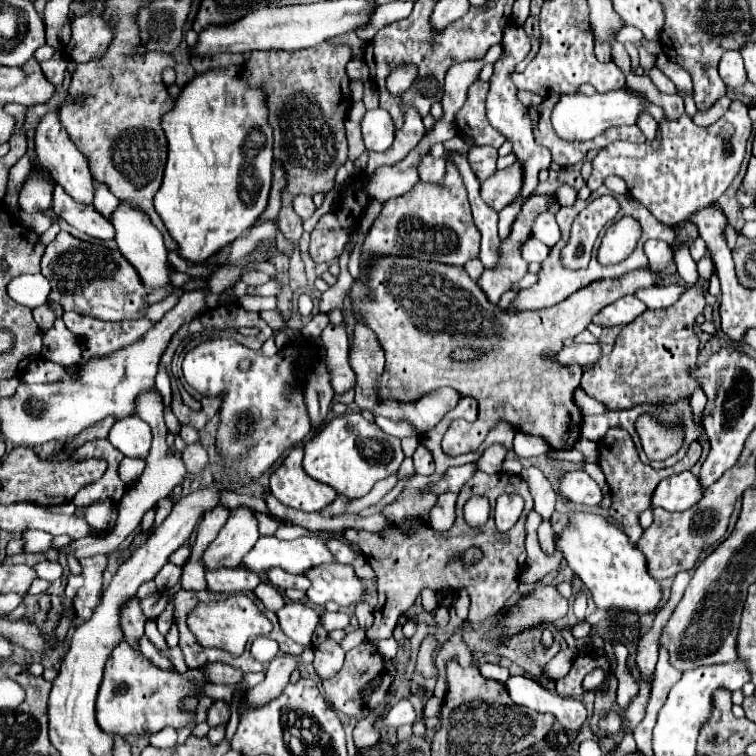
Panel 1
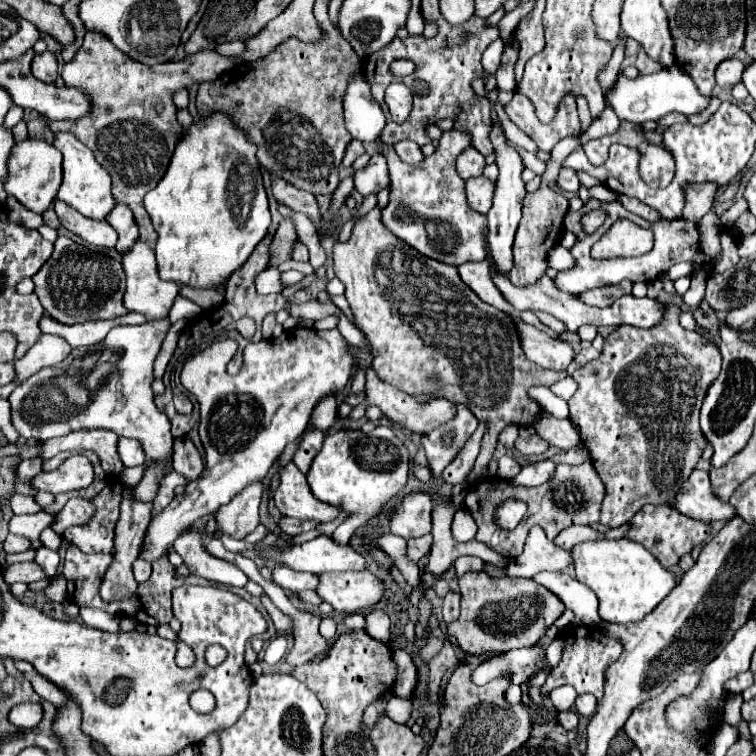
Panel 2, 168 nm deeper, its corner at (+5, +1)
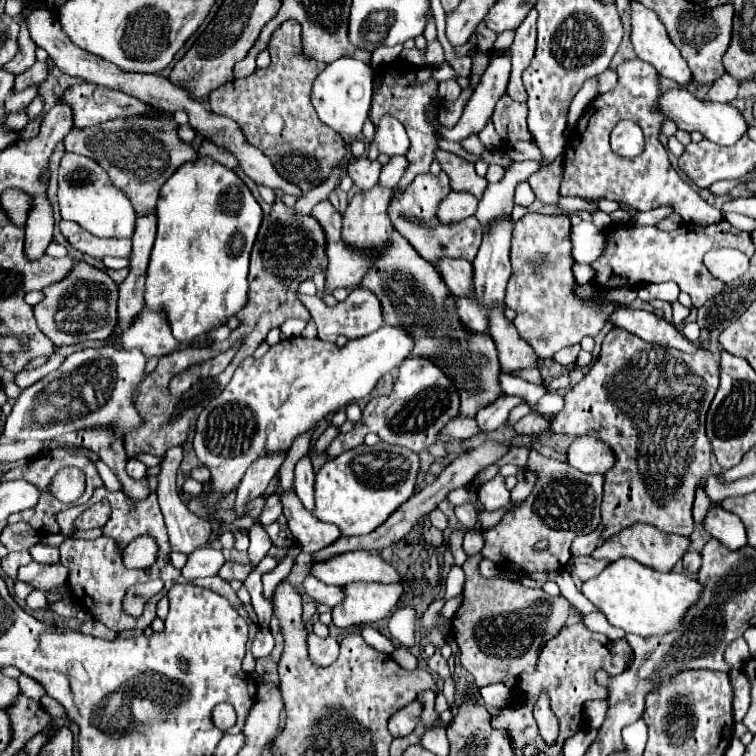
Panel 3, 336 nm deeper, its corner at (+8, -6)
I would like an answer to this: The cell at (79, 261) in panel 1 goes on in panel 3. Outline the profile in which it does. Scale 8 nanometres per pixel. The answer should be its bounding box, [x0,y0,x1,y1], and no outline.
[34,259,118,347]

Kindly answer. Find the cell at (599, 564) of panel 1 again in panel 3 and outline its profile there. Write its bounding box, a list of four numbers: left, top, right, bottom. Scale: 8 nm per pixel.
[582,557,702,637]

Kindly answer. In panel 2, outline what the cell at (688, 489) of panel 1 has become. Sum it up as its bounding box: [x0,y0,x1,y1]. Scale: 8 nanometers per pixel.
[675,470,737,522]

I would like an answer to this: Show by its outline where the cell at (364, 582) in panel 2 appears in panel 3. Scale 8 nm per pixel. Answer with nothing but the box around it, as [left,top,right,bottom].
[332,583,404,629]

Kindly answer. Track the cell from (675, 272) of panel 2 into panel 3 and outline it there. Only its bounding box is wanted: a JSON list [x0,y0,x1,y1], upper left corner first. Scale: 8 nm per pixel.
[638,281,678,303]

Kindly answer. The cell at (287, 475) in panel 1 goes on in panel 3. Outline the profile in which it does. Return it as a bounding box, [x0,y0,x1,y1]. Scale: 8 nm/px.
[280,491,340,553]

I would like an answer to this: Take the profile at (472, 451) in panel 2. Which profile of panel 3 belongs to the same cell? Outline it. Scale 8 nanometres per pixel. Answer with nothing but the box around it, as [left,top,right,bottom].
[476,395,522,435]

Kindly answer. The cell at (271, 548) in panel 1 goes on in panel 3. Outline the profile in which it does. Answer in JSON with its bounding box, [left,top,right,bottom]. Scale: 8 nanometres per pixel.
[310,551,400,585]

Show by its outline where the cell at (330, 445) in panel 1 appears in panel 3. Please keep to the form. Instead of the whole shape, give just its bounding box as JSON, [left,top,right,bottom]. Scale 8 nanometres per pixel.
[314,443,418,536]

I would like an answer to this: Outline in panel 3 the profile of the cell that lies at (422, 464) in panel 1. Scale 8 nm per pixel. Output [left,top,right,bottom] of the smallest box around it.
[428,509,448,531]

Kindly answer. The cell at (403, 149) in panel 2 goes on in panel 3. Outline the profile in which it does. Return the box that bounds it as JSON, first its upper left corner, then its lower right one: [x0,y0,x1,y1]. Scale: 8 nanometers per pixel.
[368,115,410,161]

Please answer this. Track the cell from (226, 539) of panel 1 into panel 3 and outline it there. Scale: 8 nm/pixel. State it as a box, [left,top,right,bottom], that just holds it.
[232,455,286,519]

